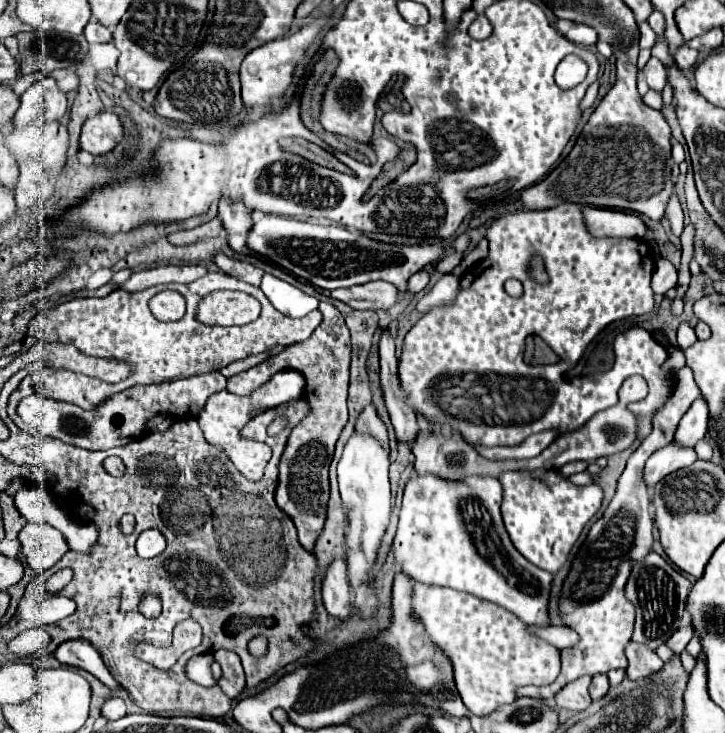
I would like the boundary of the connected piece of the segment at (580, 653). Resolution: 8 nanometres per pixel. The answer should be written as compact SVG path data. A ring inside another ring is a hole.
M684 366L676 373L674 391L668 403L654 415L652 433L640 443L636 453L630 455L628 465L618 481L614 499L610 501L602 519L598 519L592 525L586 543L578 551L570 575L562 587L560 613L564 623L580 635L580 643L574 649L562 651L562 671L554 683L546 685L546 699L554 699L556 693L566 683L582 675L594 677L598 673L608 673L610 669L628 667L624 649L632 637L636 609L626 599L624 587L632 567L652 551L652 543L654 543L654 535L652 535L654 521L648 513L650 495L644 481L644 463L656 449L674 441L674 431L678 427L678 421L682 419L682 415L698 395L700 389L694 380L693 371L688 366Z

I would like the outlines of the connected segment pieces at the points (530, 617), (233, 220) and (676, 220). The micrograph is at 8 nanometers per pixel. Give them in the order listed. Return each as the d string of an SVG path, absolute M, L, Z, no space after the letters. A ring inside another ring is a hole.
M414 475L404 487L400 523L390 549L394 571L492 601L528 625L550 627L548 603L554 575L534 567L514 549L500 517L500 503L502 485L490 475L470 475L462 481Z
M224 197L220 201L218 215L224 221L224 227L228 231L228 243L234 251L250 255L248 249L248 233L252 229L252 209L248 209L240 199L228 199Z
M676 195L670 197L668 207L666 207L665 217L667 217L671 223L674 235L680 235L682 229L684 229L684 223L682 223L682 207L680 207L680 201L678 201Z

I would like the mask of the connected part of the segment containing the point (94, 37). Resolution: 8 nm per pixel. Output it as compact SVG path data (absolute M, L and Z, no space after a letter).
M92 19L84 29L84 37L88 39L88 43L108 43L112 41L112 31Z

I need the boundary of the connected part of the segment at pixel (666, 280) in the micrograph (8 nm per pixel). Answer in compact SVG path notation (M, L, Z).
M660 257L656 261L654 275L652 275L652 289L654 293L666 293L674 285L676 285L676 267L668 259Z

